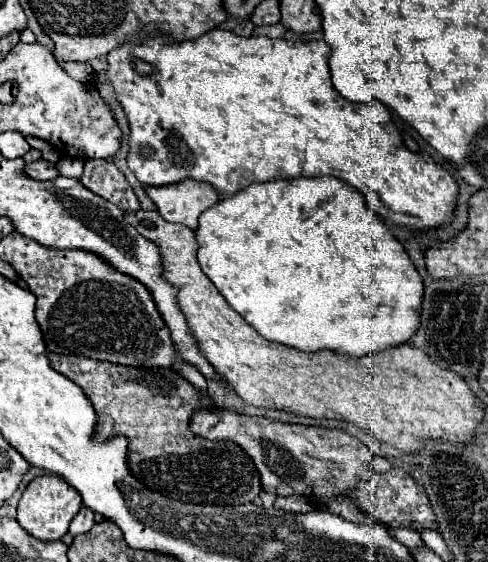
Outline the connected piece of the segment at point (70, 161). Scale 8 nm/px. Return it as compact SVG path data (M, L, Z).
M62 158L57 162L61 176L79 179L83 173L84 161L80 158Z

